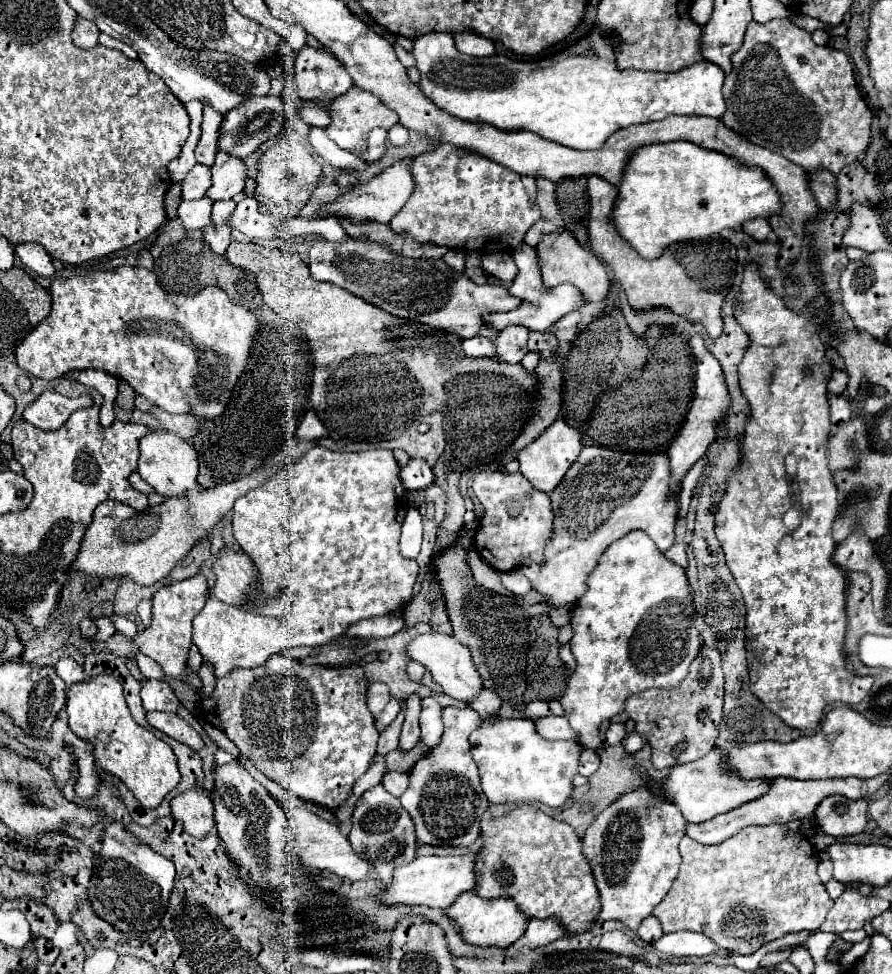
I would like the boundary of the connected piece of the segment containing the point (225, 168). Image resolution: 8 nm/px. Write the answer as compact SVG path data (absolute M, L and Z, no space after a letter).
M217 152L215 164L211 166L213 186L207 196L211 200L229 200L245 188L247 180L247 164L237 160L237 156L229 156L229 152Z

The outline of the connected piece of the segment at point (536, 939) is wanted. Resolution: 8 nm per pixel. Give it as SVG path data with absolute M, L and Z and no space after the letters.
M531 920L527 926L527 932L511 946L511 954L517 954L523 946L537 948L565 936L569 936L569 932L565 932L565 928L557 924L557 920Z

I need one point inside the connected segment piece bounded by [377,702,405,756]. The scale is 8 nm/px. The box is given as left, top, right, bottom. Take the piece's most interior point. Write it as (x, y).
(388, 739)

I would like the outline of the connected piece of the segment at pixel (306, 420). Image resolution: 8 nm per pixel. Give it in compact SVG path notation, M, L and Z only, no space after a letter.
M309 410L305 414L303 420L300 421L298 429L295 433L297 440L317 440L317 438L323 438L327 436L327 430L325 426L321 424L317 412Z

